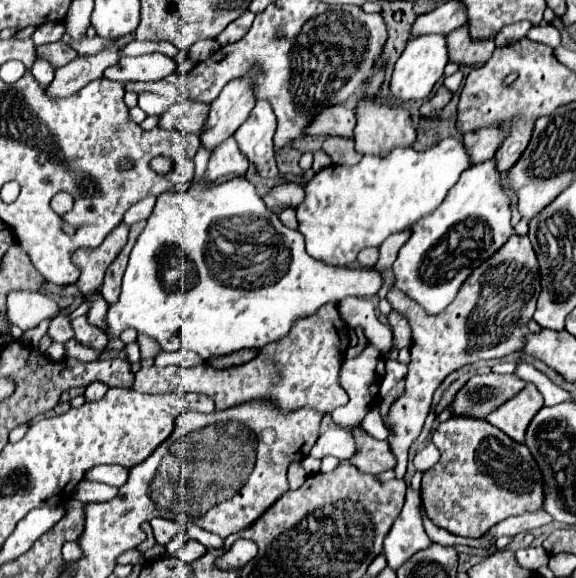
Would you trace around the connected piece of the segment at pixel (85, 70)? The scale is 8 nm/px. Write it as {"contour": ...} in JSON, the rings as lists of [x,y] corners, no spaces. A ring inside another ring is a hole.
{"contour":[[[126,35],[126,39],[120,39],[114,47],[108,47],[96,55],[86,55],[70,61],[68,65],[60,67],[54,75],[54,81],[48,85],[46,93],[56,99],[70,97],[72,93],[80,91],[90,81],[102,77],[102,71],[114,63],[118,63],[118,49],[132,41],[134,35]]]}

